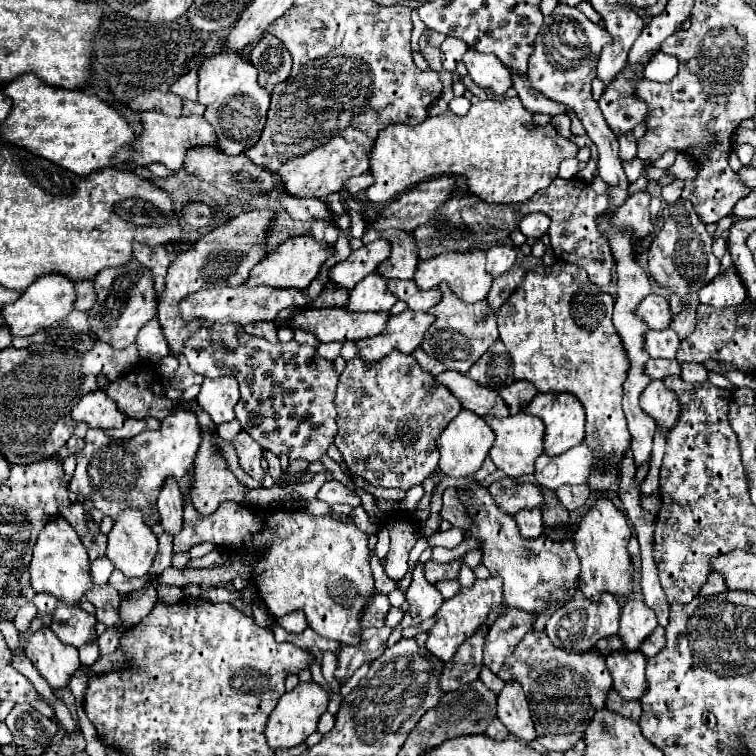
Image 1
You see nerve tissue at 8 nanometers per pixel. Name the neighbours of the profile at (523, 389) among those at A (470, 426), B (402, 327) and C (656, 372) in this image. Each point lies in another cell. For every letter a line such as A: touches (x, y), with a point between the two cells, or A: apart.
A: apart
B: apart
C: apart

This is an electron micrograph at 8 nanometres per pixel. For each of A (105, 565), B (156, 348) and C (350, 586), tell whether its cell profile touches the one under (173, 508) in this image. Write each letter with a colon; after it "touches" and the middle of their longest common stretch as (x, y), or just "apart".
A: apart
B: apart
C: touches (182, 521)

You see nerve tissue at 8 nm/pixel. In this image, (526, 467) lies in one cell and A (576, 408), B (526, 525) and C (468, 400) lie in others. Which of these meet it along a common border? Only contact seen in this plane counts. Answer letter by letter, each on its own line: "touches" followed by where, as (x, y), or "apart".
A: touches (543, 423)
B: apart
C: touches (495, 416)

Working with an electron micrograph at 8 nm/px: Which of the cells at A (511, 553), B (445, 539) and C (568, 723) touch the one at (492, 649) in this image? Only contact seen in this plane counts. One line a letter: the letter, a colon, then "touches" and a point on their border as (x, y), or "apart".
A: touches (522, 610)
B: apart
C: touches (512, 650)

